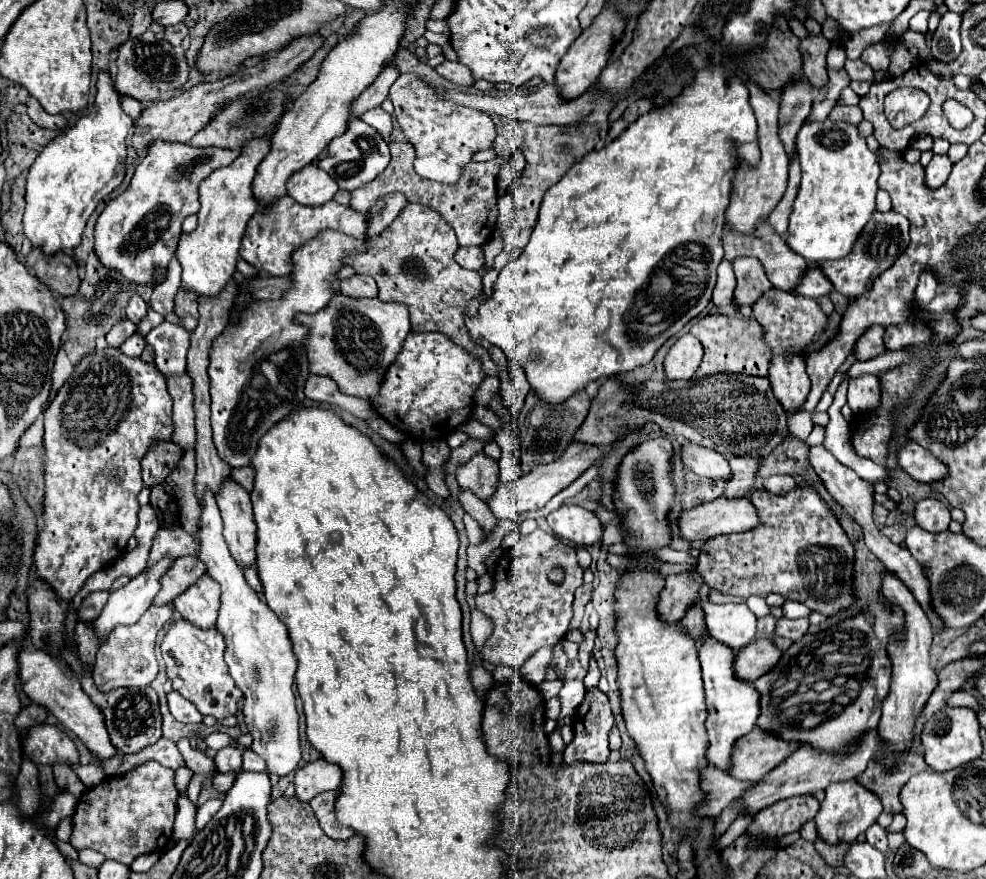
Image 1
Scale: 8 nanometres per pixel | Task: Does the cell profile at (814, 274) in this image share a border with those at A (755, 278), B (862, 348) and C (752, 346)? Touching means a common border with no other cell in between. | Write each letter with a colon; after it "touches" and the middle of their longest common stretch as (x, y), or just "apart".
A: apart
B: apart
C: apart

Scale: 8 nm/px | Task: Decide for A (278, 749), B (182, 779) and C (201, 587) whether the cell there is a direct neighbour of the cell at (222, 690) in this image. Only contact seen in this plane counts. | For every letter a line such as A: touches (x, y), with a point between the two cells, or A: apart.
A: touches (227, 664)
B: apart
C: touches (197, 626)

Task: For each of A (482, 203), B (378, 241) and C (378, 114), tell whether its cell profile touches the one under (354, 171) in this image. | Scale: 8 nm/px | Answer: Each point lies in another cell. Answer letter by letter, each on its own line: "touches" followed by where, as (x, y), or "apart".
A: touches (378, 173)
B: apart
C: touches (374, 128)

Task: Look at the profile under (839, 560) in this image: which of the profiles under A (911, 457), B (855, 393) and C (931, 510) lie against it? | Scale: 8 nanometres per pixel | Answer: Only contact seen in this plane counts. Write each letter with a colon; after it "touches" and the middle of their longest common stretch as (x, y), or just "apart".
A: apart
B: apart
C: apart

